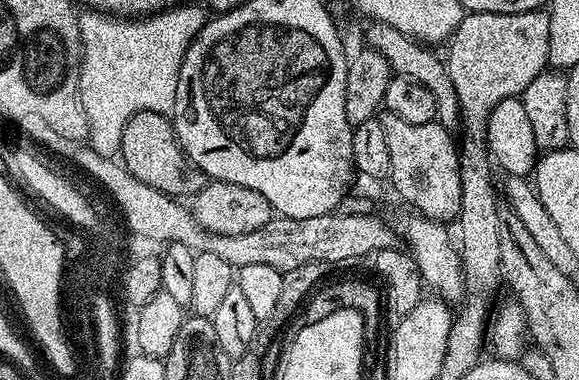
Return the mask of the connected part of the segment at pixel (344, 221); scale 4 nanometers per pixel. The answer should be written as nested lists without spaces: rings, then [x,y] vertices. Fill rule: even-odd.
[[[54,129],[38,131],[34,138],[45,142],[54,153],[73,158],[94,181],[101,182],[105,192],[116,201],[129,231],[149,235],[162,244],[177,242],[196,254],[211,252],[234,268],[246,264],[270,264],[270,268],[278,268],[283,272],[302,268],[302,264],[311,262],[348,262],[351,258],[364,258],[367,254],[368,257],[375,256],[379,250],[393,249],[398,242],[397,231],[395,234],[382,219],[376,218],[375,213],[333,212],[309,218],[273,216],[269,222],[262,224],[262,228],[254,228],[254,232],[245,232],[243,236],[218,236],[209,230],[200,229],[198,220],[194,220],[191,209],[183,201],[136,179],[115,157],[99,155],[88,144],[70,144],[65,138],[59,137]]]

